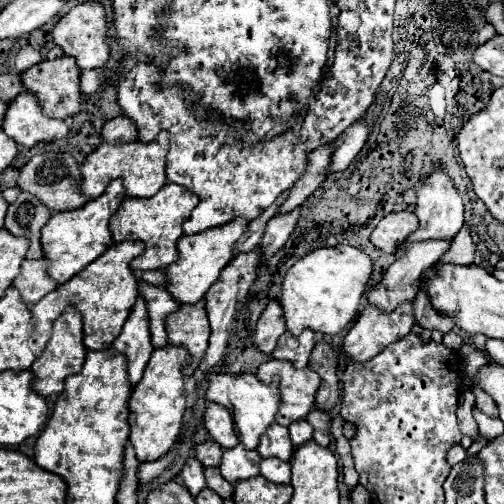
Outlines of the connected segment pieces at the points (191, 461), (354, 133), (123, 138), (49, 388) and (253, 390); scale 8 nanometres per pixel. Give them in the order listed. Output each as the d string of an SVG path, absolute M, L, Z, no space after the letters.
M188 458L184 468L182 468L182 478L186 488L196 496L200 490L206 488L206 480L204 480L204 466L196 460L196 458Z
M360 118L348 130L344 130L342 136L336 138L336 142L334 142L336 150L332 156L330 172L344 170L356 158L356 154L362 150L366 140L368 140L368 120Z
M116 116L104 124L102 138L104 142L110 142L110 144L130 142L138 138L138 128L134 128L132 120L128 120L126 116Z
M68 306L62 316L54 322L52 328L52 336L44 348L44 352L36 358L36 362L32 364L32 372L36 376L36 390L42 396L54 396L60 394L64 390L64 380L76 372L80 372L82 364L84 364L84 356L86 356L86 348L84 348L84 336L82 336L82 324L84 324L84 316L80 316L80 312L72 306Z
M210 374L208 384L210 386L206 390L206 400L218 402L232 412L240 442L244 444L244 448L254 450L260 442L260 436L268 430L268 426L274 424L274 416L280 408L280 390L276 388L276 384L264 384L254 374Z

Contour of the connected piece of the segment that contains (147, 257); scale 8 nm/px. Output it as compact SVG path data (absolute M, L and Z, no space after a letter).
M164 184L164 188L152 196L152 198L126 198L118 212L110 219L110 230L116 242L122 240L142 240L146 244L146 250L142 256L138 256L132 262L132 270L136 274L144 272L144 270L152 270L152 268L166 268L168 264L176 262L178 254L178 238L184 234L182 232L182 224L184 220L190 216L192 208L196 208L198 204L198 196L188 192L188 188L180 188L178 184Z

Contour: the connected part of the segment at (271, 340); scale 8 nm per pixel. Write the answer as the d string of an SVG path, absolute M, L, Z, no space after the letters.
M270 300L270 304L266 306L266 310L262 312L258 324L256 324L256 346L270 354L276 344L278 338L286 332L286 324L284 324L284 308L280 308L280 300Z

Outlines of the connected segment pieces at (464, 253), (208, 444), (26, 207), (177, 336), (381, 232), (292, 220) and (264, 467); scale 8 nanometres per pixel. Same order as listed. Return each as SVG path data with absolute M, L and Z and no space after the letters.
M464 224L464 228L456 234L456 238L450 244L450 250L438 260L434 268L440 268L444 264L456 264L456 266L468 266L474 260L474 244L470 238L470 230Z
M206 440L206 442L200 444L198 450L196 450L196 458L198 458L204 466L218 466L222 454L224 454L224 448L220 448L220 444L216 444L214 440Z
M20 192L18 198L8 206L6 212L6 224L4 228L14 236L24 236L30 240L30 250L26 258L42 258L42 246L40 246L40 230L50 220L52 212L36 200L30 192Z
M200 300L196 304L184 304L178 312L168 314L166 332L170 344L186 348L192 356L192 366L184 368L182 374L194 374L194 370L200 366L200 360L204 358L210 336L210 324L204 310L204 302Z
M392 212L388 216L384 216L378 226L372 230L370 242L388 252L394 254L398 250L398 246L408 238L408 234L418 230L418 218L414 212Z
M294 208L292 212L286 212L286 214L276 214L268 226L266 226L266 232L264 232L264 238L260 242L262 246L262 262L268 260L272 254L276 254L284 244L286 240L290 238L296 222L300 218L300 208Z
M264 458L260 462L260 474L274 484L290 484L290 478L292 478L290 464L276 458Z

